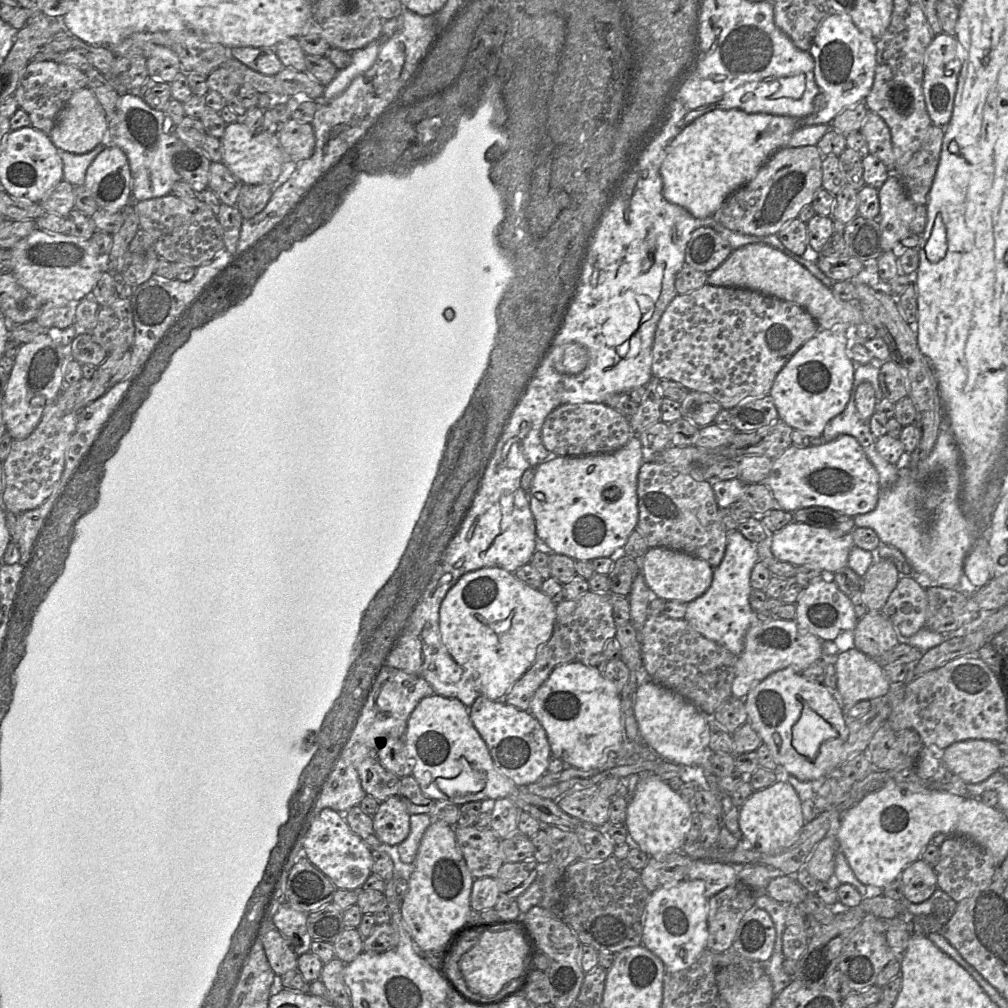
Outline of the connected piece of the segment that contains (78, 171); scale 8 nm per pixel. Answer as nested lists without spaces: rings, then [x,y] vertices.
[[[109,133],[92,150],[87,153],[72,153],[59,149],[59,154],[63,160],[63,179],[74,186],[84,185],[86,172],[95,157],[107,146],[113,145]]]

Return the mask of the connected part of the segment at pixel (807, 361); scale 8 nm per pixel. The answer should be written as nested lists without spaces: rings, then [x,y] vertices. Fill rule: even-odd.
[[[839,323],[830,329],[820,329],[792,355],[777,374],[769,395],[773,399],[779,419],[793,430],[799,430],[810,438],[821,437],[826,425],[846,408],[856,369],[850,357],[850,343],[858,340],[856,330],[857,325],[850,323]]]

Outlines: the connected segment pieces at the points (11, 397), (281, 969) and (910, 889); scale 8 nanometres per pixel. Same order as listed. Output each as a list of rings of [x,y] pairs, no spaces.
[[[47,331],[20,346],[2,401],[6,433],[12,439],[26,438],[38,425],[46,406],[58,399],[64,388],[63,369],[70,358],[72,358],[70,345],[62,345]]]
[[[277,929],[268,930],[262,937],[266,957],[277,976],[297,970],[298,956]]]
[[[918,859],[901,873],[905,899],[913,904],[928,900],[937,887],[937,876],[931,865]]]

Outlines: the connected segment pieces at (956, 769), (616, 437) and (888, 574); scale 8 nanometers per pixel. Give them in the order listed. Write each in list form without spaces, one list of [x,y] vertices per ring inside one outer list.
[[[985,739],[955,742],[940,752],[941,764],[968,784],[983,782],[997,772],[1002,756],[997,743]]]
[[[604,403],[564,404],[546,418],[541,439],[552,456],[588,456],[615,452],[636,436],[629,418]]]
[[[876,558],[863,578],[863,601],[868,611],[881,611],[901,575],[895,563]]]

